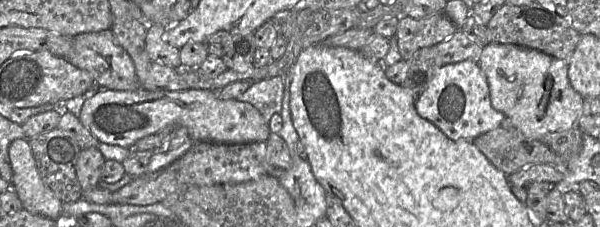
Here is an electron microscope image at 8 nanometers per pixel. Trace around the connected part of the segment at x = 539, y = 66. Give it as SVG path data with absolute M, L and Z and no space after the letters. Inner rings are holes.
M490 43L483 47L479 61L479 66L489 85L492 107L510 118L513 126L530 138L578 126L584 98L572 88L569 82L568 64L535 49L498 43Z

